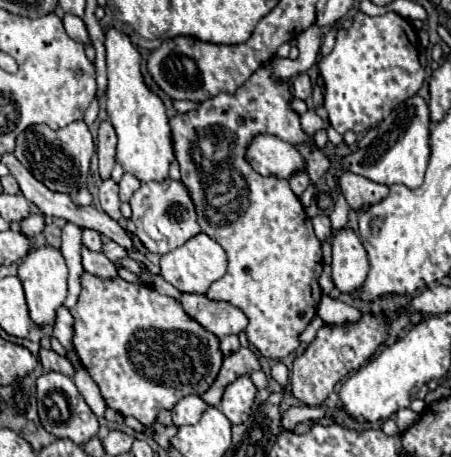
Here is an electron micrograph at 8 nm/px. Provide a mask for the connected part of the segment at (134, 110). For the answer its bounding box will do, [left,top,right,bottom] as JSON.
[105,27,173,181]

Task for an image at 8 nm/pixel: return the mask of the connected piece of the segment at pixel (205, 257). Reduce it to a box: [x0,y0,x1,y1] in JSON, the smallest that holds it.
[161,233,227,295]

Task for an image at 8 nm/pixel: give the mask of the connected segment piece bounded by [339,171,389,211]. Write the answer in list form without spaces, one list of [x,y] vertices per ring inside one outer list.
[[[345,171],[339,177],[339,183],[341,183],[341,191],[343,191],[349,207],[353,207],[355,211],[365,203],[381,201],[389,193],[389,189],[385,185],[375,183],[375,181],[367,179],[367,177],[351,173],[351,171]]]

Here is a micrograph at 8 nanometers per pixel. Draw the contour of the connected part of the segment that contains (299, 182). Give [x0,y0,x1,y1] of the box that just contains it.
[289,169,311,197]

